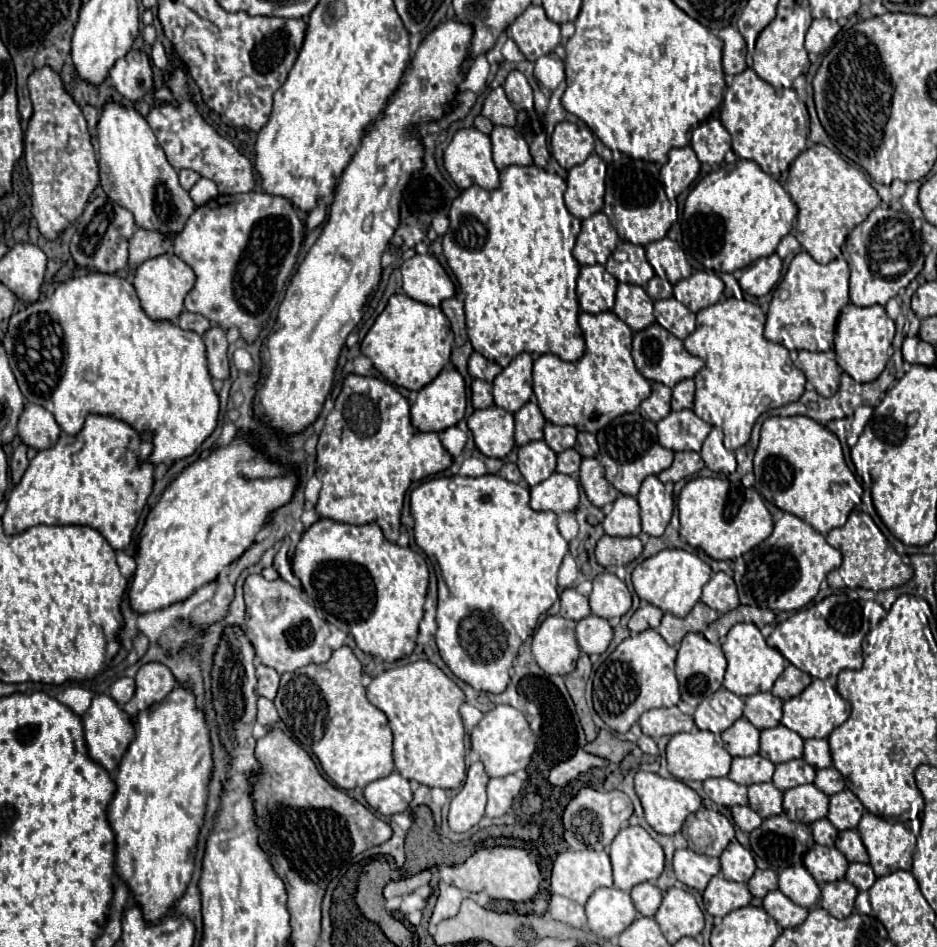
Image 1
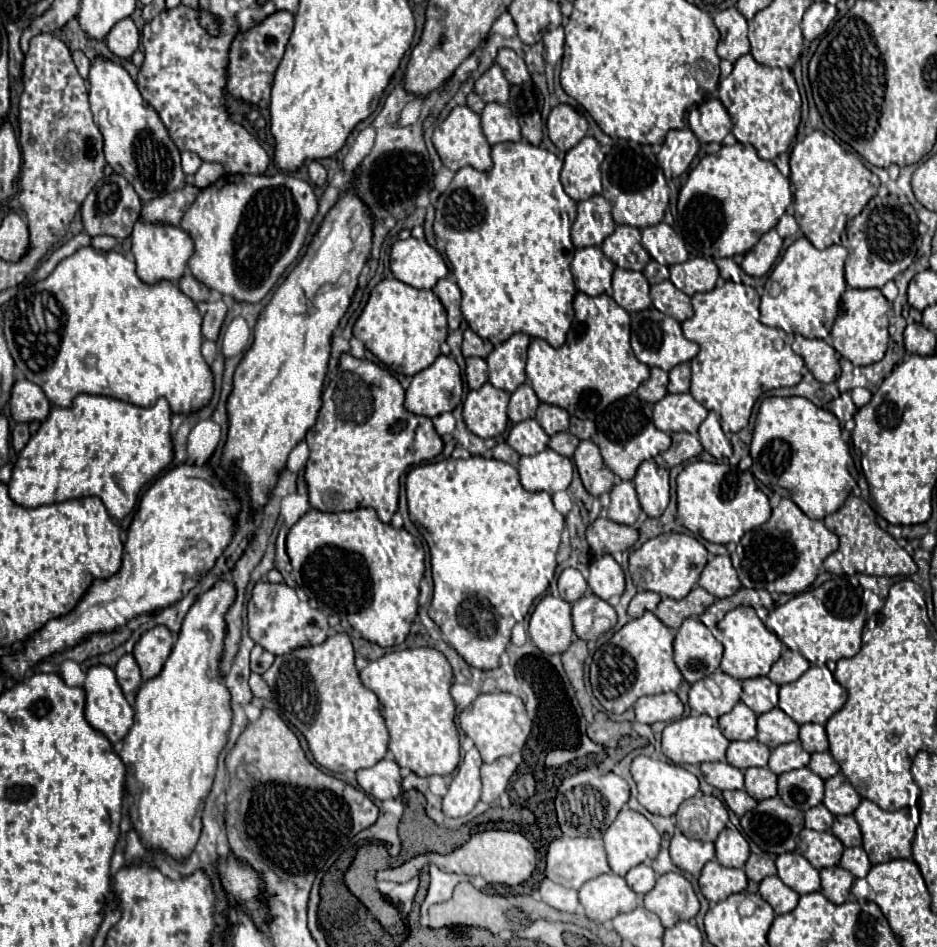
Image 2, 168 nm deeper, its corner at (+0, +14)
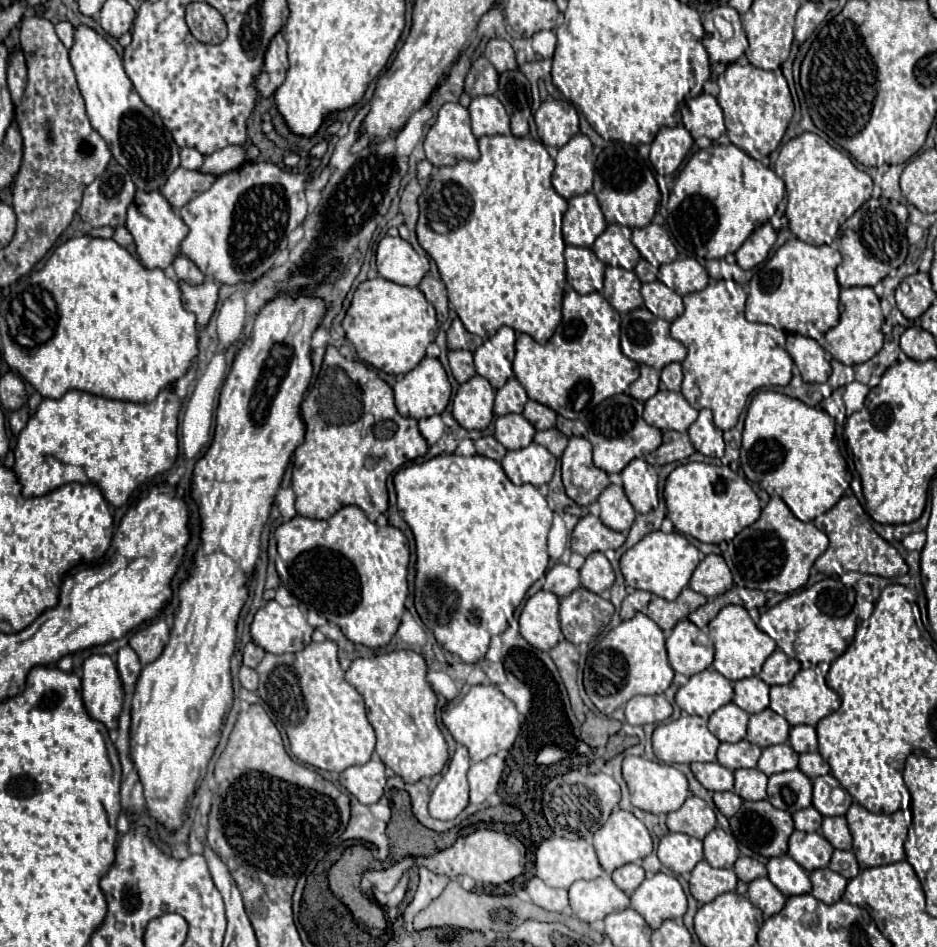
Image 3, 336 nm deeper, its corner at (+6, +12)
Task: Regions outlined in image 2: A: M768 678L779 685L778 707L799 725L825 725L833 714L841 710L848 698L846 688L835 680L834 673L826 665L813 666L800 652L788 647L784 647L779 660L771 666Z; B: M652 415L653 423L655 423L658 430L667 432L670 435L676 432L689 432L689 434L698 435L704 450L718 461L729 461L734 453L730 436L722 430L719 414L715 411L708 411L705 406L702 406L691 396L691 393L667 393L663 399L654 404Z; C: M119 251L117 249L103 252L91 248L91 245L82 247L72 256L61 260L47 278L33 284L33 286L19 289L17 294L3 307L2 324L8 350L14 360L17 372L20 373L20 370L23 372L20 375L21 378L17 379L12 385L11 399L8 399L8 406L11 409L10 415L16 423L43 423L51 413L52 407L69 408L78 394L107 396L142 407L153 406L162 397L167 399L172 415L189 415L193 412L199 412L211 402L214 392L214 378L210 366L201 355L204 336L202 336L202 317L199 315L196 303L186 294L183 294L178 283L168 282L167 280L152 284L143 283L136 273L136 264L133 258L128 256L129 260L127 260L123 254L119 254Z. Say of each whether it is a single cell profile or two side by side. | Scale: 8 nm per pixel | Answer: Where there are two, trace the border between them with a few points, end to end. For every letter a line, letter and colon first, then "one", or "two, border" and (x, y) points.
A: two, border (811, 665), (794, 681), (784, 683), (779, 687)
B: two, border (708, 411), (698, 427), (698, 434)
C: two, border (21, 378), (32, 381), (42, 391), (52, 406)

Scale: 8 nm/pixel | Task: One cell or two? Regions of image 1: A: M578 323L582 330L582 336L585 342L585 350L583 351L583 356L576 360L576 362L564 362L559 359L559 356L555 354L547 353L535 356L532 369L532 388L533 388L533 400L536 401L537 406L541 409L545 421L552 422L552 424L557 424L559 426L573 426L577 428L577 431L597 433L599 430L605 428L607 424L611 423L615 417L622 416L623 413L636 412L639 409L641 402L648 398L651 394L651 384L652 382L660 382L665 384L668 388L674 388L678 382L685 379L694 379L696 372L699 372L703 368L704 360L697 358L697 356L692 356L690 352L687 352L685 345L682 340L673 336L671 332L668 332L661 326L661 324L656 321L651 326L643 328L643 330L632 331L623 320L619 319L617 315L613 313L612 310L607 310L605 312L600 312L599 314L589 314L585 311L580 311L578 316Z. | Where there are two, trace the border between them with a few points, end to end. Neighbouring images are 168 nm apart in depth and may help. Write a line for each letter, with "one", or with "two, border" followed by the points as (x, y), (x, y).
A: two, border (634, 331), (631, 336), (631, 357), (636, 369), (651, 383)

